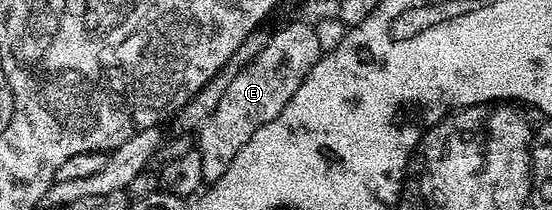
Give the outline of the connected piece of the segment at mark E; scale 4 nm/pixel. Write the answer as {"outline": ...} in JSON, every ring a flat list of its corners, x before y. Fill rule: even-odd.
{"outline":[[296,21,285,29,280,29,269,36,266,47,226,87,218,107,200,124,198,130,198,148,202,155,202,175,205,182,211,183,226,175,226,167,234,163,234,155,250,143,254,131,270,123,280,114,282,107,290,103,294,91,306,79,306,75,315,67,322,56,318,35,311,24,303,25]]}

